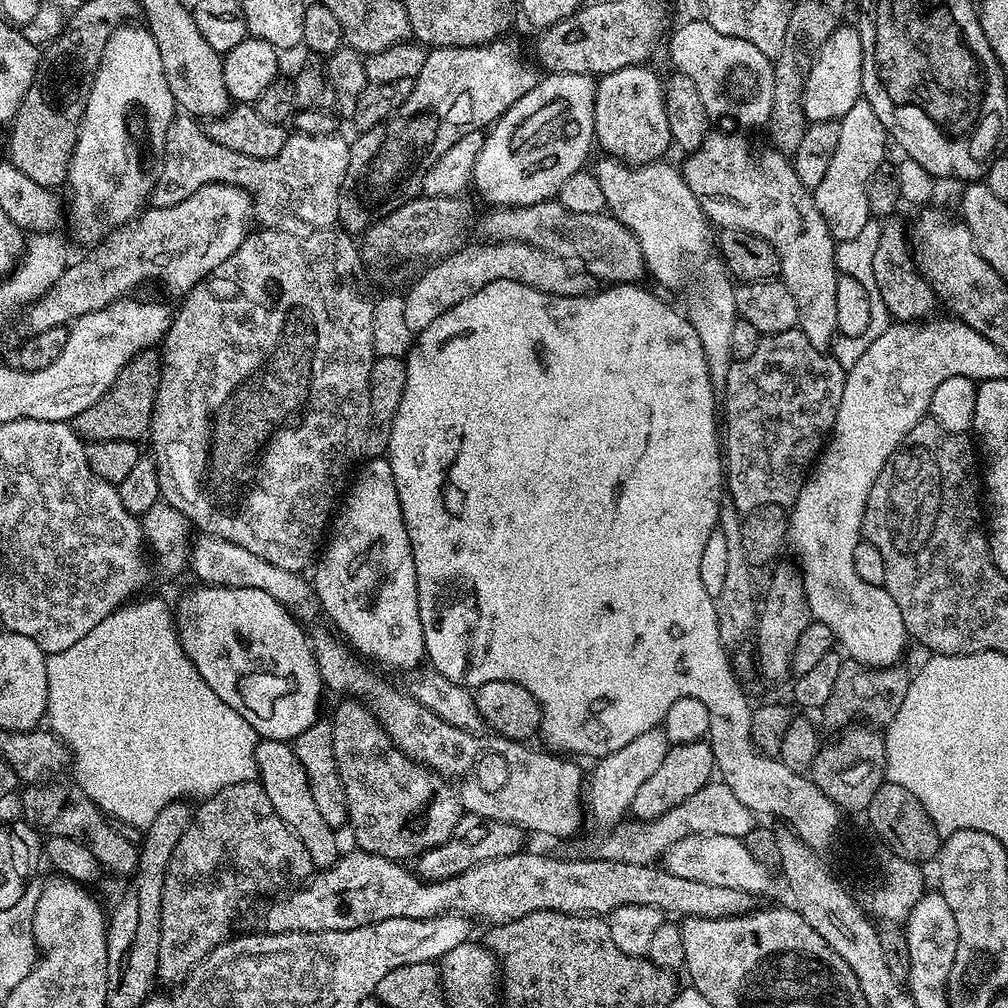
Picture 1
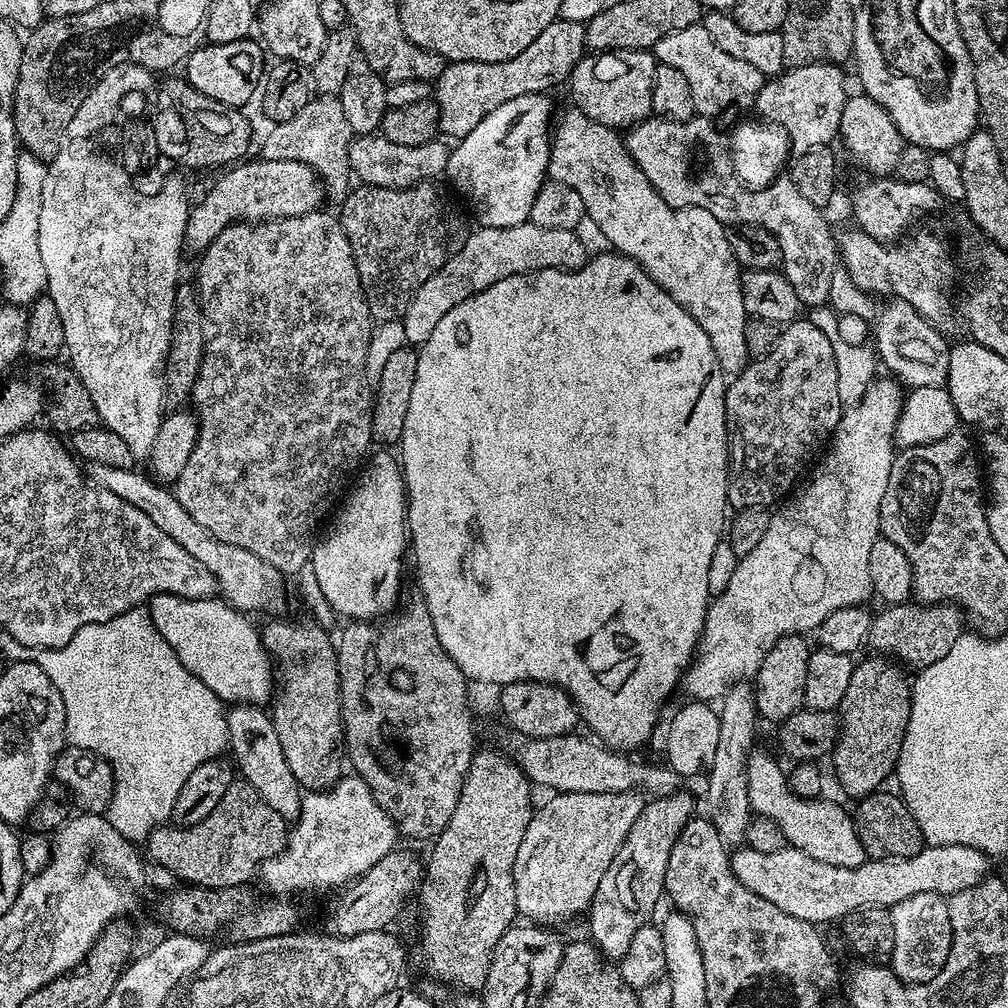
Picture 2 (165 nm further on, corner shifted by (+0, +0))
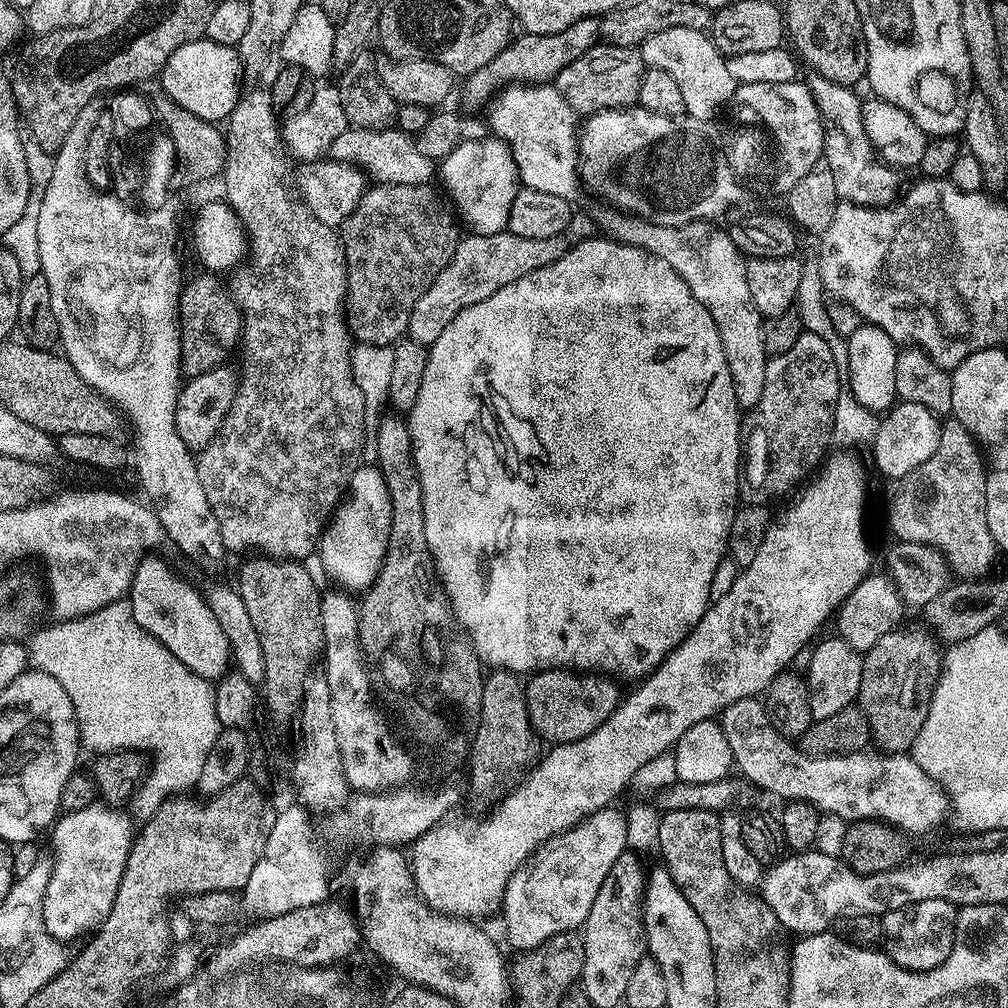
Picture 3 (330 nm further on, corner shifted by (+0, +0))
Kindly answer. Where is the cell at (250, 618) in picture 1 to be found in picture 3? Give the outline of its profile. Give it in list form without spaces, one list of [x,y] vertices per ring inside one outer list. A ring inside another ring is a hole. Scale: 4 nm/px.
[[[146,554],[140,559],[134,570],[132,586],[128,589],[126,599],[132,607],[134,622],[144,628],[162,646],[166,646],[166,650],[170,650],[170,654],[174,654],[174,658],[182,661],[191,672],[209,682],[219,680],[225,672],[229,671],[230,649],[226,634],[222,630],[218,618],[212,613],[211,603],[205,597],[203,600],[162,557],[152,555],[156,554]]]

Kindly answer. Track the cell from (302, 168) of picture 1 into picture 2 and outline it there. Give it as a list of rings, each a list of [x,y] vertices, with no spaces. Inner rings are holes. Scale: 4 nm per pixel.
[[[334,96],[313,98],[294,118],[272,126],[264,140],[265,160],[297,160],[308,164],[320,177],[329,201],[343,202],[349,194],[350,169],[348,147],[352,145],[354,133],[342,114],[342,102]]]

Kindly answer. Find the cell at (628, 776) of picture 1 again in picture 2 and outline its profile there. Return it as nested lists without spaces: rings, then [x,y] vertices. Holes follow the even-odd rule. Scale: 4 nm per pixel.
[[[639,791],[635,792],[607,792],[606,794],[596,794],[594,792],[562,792],[559,794],[549,795],[549,800],[544,805],[537,807],[532,813],[532,821],[526,826],[526,834],[522,834],[522,846],[518,846],[518,858],[514,858],[514,898],[516,899],[516,910],[521,917],[525,916],[525,921],[535,922],[540,926],[555,925],[555,920],[564,920],[567,916],[576,916],[585,911],[596,899],[596,893],[600,890],[602,874],[610,870],[610,862],[614,862],[614,854],[622,846],[626,834],[630,834],[630,826],[638,818],[638,814],[645,806],[646,800]]]

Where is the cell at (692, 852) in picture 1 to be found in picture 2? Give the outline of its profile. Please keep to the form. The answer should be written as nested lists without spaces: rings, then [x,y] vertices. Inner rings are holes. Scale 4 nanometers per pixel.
[[[740,846],[731,853],[732,872],[754,894],[766,898],[766,902],[774,902],[778,910],[786,910],[794,918],[802,918],[817,926],[825,926],[830,920],[843,921],[854,910],[859,908],[891,909],[906,898],[914,898],[914,894],[938,894],[945,898],[958,894],[962,890],[977,888],[981,882],[989,879],[988,864],[990,857],[984,852],[974,850],[970,846],[925,846],[916,856],[897,856],[887,860],[865,859],[862,866],[843,868],[830,866],[826,862],[818,862],[818,858],[810,858],[802,850],[794,847],[778,850],[778,854],[762,854],[762,850],[754,850]]]

